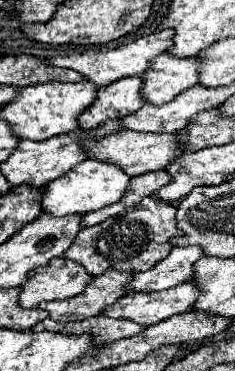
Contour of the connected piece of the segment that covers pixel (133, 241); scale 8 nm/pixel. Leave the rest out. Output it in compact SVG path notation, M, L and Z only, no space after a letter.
M145 197L143 201L139 201L139 205L123 211L115 219L111 217L99 225L81 229L79 237L75 237L71 249L67 249L63 257L83 265L91 275L99 275L107 269L131 273L147 271L163 257L167 257L167 253L171 251L169 239L181 233L175 225L175 213L177 209L171 203L163 203L155 197Z

